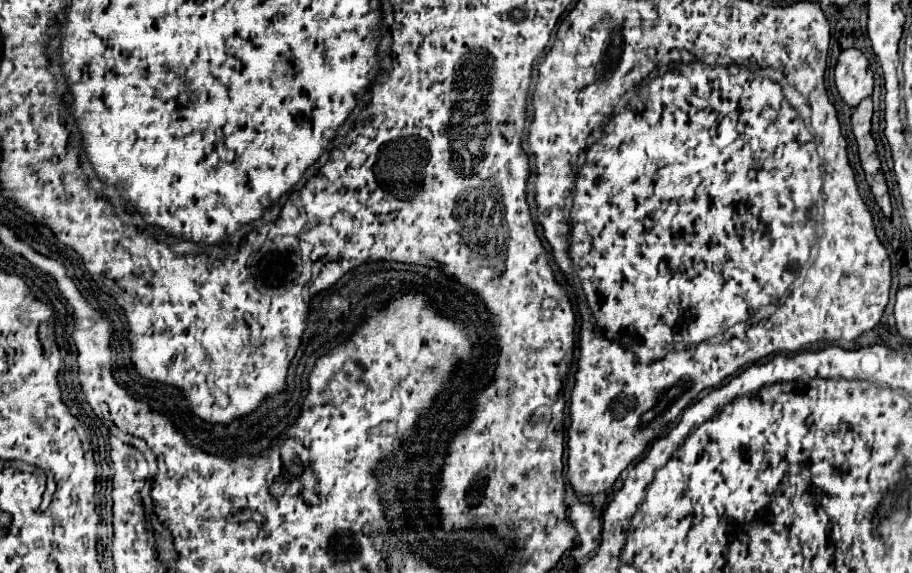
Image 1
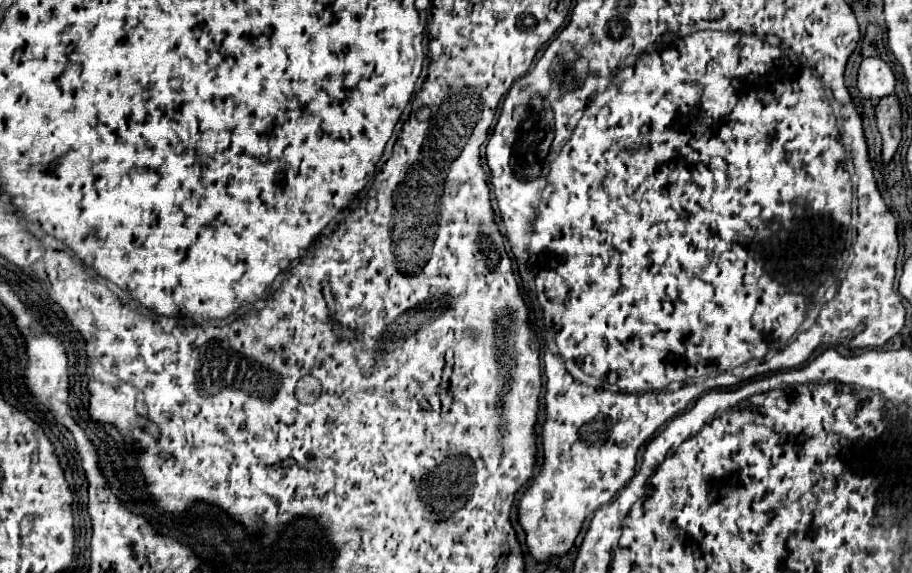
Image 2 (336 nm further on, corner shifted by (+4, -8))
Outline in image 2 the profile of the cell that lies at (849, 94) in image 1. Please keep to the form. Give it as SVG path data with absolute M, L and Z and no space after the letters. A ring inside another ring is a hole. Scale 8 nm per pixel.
M864 58L858 68L858 90L868 100L880 100L894 92L896 78L880 58Z

